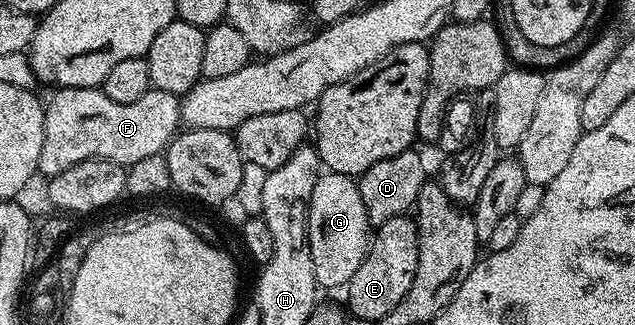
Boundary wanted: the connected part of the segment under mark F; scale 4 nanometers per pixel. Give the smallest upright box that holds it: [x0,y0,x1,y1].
[37,88,181,180]

